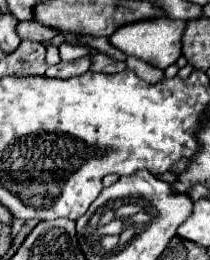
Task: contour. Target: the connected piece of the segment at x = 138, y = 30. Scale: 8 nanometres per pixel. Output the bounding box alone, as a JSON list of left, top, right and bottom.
[109,18,187,70]

